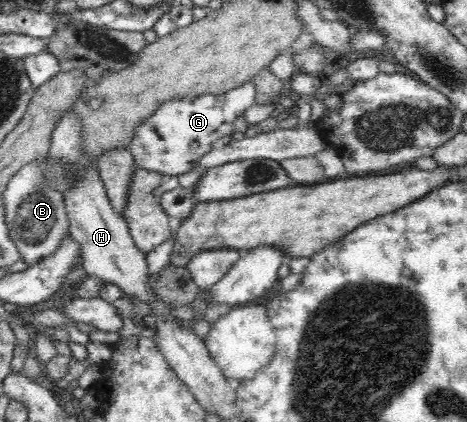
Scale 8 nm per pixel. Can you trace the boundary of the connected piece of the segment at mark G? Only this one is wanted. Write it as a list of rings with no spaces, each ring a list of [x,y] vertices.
[[[253,81],[239,85],[227,93],[203,95],[197,98],[172,100],[159,107],[155,114],[137,129],[131,151],[139,168],[155,171],[166,178],[179,177],[195,169],[199,159],[222,144],[234,133],[233,123],[255,103],[256,85]]]

